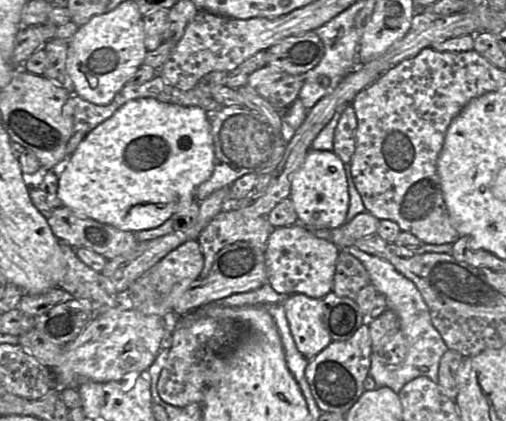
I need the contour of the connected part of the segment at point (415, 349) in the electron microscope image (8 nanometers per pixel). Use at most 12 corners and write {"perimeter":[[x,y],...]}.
{"perimeter":[[346,251],[398,316],[408,342],[398,367],[372,351],[369,375],[398,394],[417,377],[438,383],[448,347],[416,285],[388,261]]}

